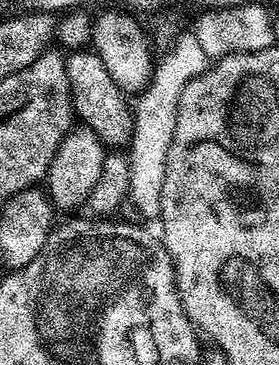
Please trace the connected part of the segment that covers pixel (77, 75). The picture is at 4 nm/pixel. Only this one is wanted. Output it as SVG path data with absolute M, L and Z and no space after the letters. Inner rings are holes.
M95 51L69 52L66 57L66 79L70 83L75 116L83 125L94 131L105 147L127 146L132 135L133 106L118 83L110 79L110 71L106 71L98 54Z

